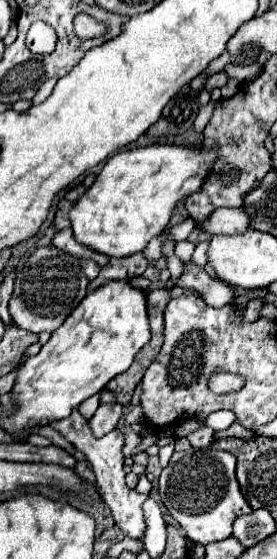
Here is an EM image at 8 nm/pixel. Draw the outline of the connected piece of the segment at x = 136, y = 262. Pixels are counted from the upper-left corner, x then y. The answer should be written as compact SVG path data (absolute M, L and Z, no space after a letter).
M134 253L130 257L122 257L122 259L116 259L112 257L110 263L100 271L100 275L90 281L88 285L88 292L92 292L98 287L102 287L104 283L112 281L112 279L134 279L138 275L142 275L146 271L146 267L150 265L150 261L144 257L144 253Z

